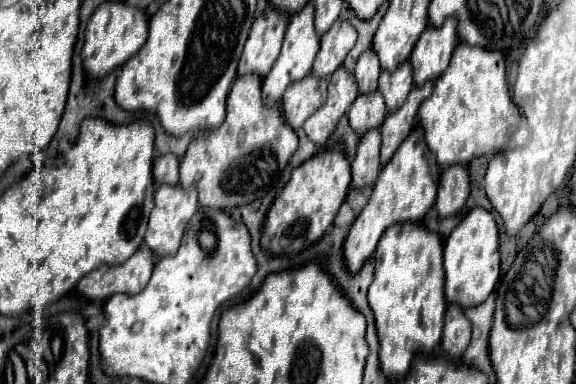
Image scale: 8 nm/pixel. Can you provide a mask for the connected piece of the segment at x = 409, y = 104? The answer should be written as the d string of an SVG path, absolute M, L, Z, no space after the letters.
M427 82L425 86L415 86L409 92L409 98L405 100L405 104L393 114L387 114L385 122L381 124L381 164L383 166L391 160L395 150L415 128L417 110L421 102L431 94L431 90L433 90L433 82Z

